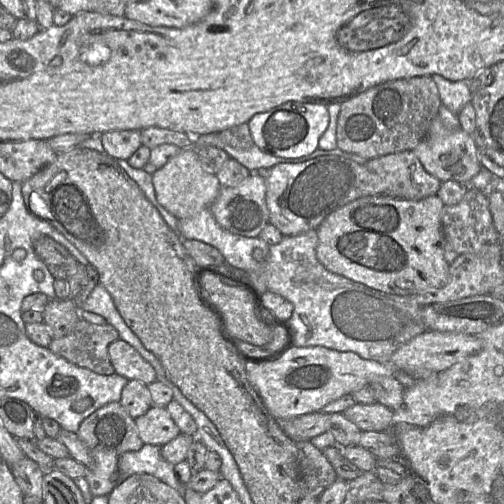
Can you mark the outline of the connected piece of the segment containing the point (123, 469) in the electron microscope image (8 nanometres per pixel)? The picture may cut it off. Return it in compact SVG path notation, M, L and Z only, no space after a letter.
M144 444L138 451L124 453L119 460L120 478L117 485L134 474L152 475L184 495L186 484L176 476L174 465L163 459L161 447Z

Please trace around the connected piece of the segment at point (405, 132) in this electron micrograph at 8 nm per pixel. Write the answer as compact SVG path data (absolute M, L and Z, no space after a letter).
M416 76L384 82L341 101L337 120L337 148L367 160L413 150L427 135L433 119L439 114L441 98L431 76Z

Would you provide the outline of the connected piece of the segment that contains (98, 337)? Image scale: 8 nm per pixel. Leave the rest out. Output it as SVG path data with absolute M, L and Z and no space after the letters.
M80 318L72 331L62 338L53 338L49 349L69 362L100 375L112 375L109 345L119 339L111 324L97 325Z

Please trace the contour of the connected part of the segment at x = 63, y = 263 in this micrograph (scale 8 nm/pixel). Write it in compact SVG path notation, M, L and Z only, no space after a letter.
M49 236L38 238L34 250L55 280L68 280L78 267L77 260L69 251Z

